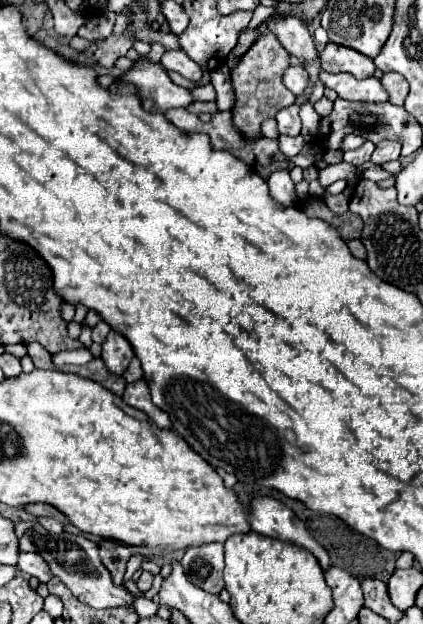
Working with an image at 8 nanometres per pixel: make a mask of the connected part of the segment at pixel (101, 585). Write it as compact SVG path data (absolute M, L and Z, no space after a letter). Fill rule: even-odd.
M36 520L32 522L16 522L16 536L20 538L20 550L22 552L38 552L50 566L52 574L62 580L70 592L90 608L120 608L128 606L132 608L134 596L124 588L112 582L110 572L104 568L100 556L98 556L98 544L90 542L84 536L74 536L74 534L52 534L46 532Z

